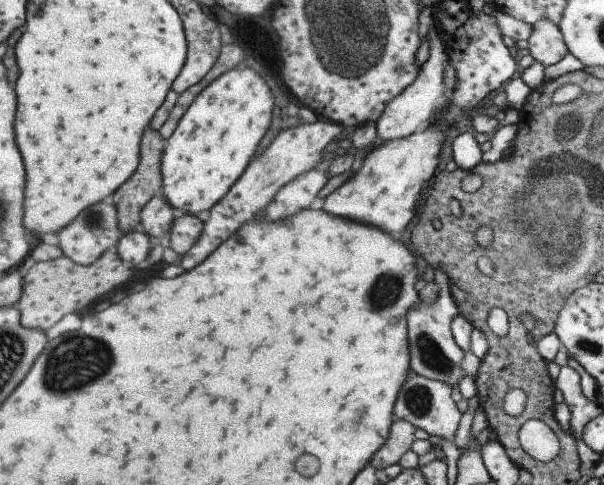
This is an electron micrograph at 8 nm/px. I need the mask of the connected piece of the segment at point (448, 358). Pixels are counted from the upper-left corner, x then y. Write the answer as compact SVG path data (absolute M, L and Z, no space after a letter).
M443 266L438 267L436 280L440 285L440 295L433 304L421 301L408 313L409 345L412 353L412 371L420 376L457 387L459 393L467 401L479 393L477 375L465 375L461 363L465 359L465 351L456 342L452 330L452 321L460 315L460 311L452 294L450 277Z

